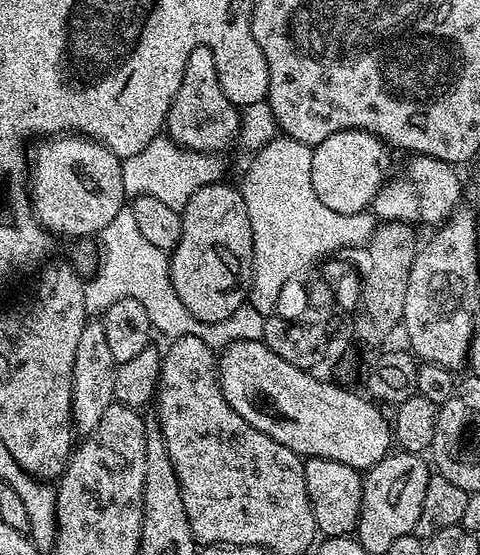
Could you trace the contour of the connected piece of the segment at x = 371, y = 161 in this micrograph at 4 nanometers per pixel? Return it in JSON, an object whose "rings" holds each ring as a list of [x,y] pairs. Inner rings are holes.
{"rings":[[[339,130],[317,143],[311,152],[310,176],[318,200],[342,215],[362,214],[375,200],[391,167],[392,152],[388,144],[368,131]],[[367,206],[367,207],[366,207]]]}

